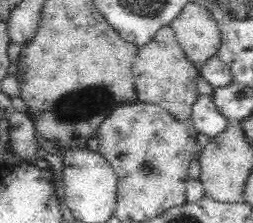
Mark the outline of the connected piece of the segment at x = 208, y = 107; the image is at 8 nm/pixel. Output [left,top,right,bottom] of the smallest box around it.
[190,94,228,137]

